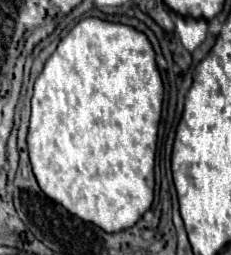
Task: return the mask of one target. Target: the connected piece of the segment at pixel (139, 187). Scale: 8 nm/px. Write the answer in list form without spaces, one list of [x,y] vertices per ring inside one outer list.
[[[86,17],[58,43],[34,83],[27,135],[32,171],[40,189],[68,213],[94,223],[106,233],[132,227],[154,199],[154,157],[164,85],[148,37],[122,23]]]

